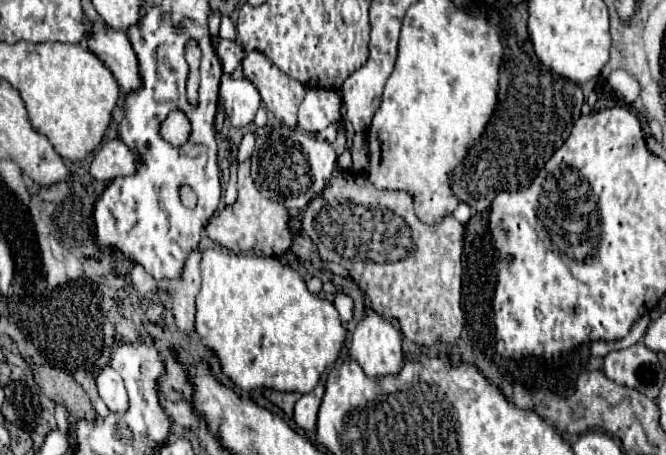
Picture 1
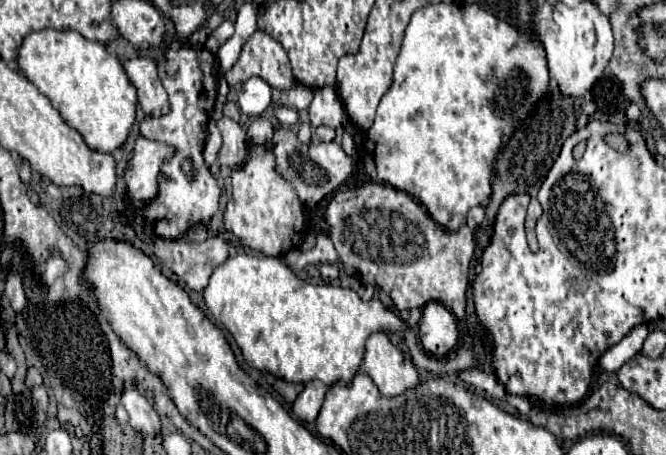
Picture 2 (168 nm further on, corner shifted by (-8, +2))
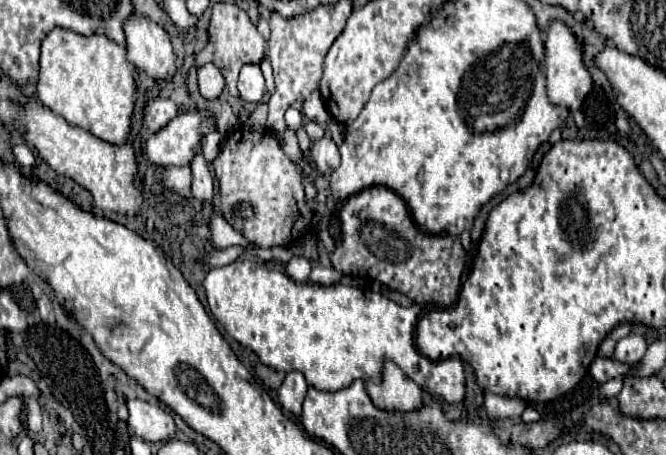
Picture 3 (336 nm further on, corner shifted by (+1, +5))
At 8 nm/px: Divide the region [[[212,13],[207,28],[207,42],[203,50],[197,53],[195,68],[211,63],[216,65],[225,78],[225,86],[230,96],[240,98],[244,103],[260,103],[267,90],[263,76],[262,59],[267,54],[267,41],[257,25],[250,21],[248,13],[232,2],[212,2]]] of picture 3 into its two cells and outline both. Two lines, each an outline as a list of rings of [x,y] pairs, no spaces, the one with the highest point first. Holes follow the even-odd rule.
[[[212,2],[212,13],[207,28],[207,42],[203,50],[197,53],[195,68],[211,63],[216,65],[225,78],[225,86],[230,96],[239,98],[237,82],[239,72],[244,64],[261,64],[267,54],[267,41],[260,32],[257,25],[250,21],[248,13],[232,2]]]
[[[244,64],[237,82],[239,98],[244,102],[260,103],[267,90],[261,64]]]

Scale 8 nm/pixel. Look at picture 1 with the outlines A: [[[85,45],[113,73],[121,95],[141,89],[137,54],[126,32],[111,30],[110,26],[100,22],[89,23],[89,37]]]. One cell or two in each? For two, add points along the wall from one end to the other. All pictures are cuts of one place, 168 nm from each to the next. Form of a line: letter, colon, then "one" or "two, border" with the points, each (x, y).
A: one

